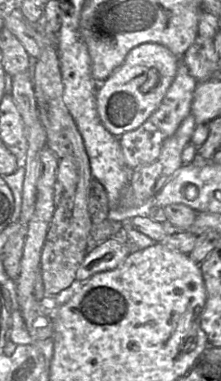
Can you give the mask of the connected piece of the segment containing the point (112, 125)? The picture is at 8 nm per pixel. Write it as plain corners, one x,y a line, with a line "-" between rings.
144,43
131,49
120,67
100,83
96,91
97,110
105,128
117,138
139,128
160,106
180,60
157,43

